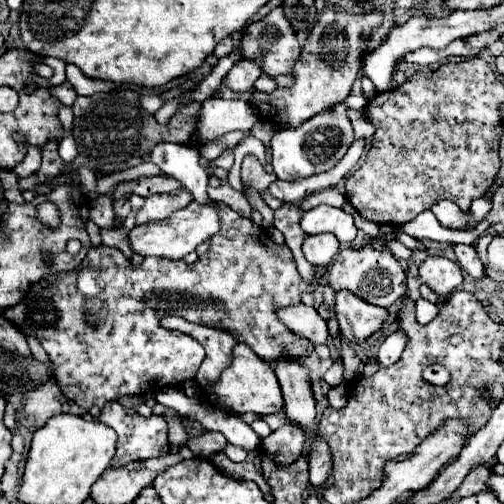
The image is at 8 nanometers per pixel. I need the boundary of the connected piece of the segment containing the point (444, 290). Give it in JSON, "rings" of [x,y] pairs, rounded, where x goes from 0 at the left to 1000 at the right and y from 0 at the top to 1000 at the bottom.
{"rings":[[[853,506],[833,526],[833,554],[873,585],[869,605],[877,609],[877,589],[893,585],[917,562],[917,534],[905,518],[893,518],[889,510]]]}

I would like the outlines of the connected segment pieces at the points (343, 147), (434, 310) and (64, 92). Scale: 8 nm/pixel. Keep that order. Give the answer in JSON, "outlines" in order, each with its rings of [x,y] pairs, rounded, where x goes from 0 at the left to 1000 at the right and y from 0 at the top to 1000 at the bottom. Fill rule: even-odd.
{"outlines":[[[[667,208],[663,220],[659,216],[643,220],[599,244],[591,256],[552,256],[536,280],[540,335],[552,347],[552,355],[567,359],[587,359],[651,339],[687,308],[698,280],[702,280],[702,260],[694,236],[687,232],[687,212]]],[[[829,593],[825,599],[825,633],[829,641],[849,643],[871,619],[865,603],[851,599],[845,593]]],[[[139,165],[111,169],[111,173],[103,173],[99,181],[103,181],[103,188],[107,188],[115,200],[123,200],[127,208],[143,208],[147,196],[151,196],[151,181],[147,181],[147,173],[143,173]]]]}

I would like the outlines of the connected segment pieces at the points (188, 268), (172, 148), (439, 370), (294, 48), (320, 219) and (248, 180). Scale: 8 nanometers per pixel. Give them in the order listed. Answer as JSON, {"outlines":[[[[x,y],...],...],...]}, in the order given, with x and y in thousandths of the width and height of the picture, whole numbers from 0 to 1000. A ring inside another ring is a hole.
{"outlines":[[[[440,407],[437,458],[417,470],[417,498],[401,506],[389,522],[373,526],[361,514],[341,518],[321,510],[290,510],[274,534],[262,534],[258,518],[238,494],[210,486],[179,490],[159,530],[131,542],[99,546],[95,554],[83,554],[79,562],[63,565],[56,585],[36,605],[8,613],[8,629],[20,641],[32,641],[32,649],[48,665],[63,665],[79,677],[79,685],[91,692],[107,720],[107,752],[115,756],[123,780],[175,815],[183,804],[202,808],[206,800],[242,784],[313,780],[325,768],[349,768],[389,748],[389,736],[409,706],[405,690],[373,665],[321,653],[317,633],[310,633],[310,625],[357,625],[369,637],[401,641],[409,649],[452,649],[468,677],[496,685],[500,696],[532,720],[560,708],[611,708],[619,696],[619,681],[607,669],[575,657],[552,633],[548,617],[560,609],[591,605],[599,577],[623,577],[635,565],[647,530],[623,534],[627,554],[619,562],[607,562],[587,534],[579,498],[567,486],[548,486],[520,450],[512,450],[496,435],[476,431],[456,411]]],[[[317,284],[302,296],[302,323],[310,323],[329,347],[353,355],[397,407],[413,407],[413,343],[393,323],[397,304],[373,288]]],[[[861,720],[861,724],[849,724],[841,736],[837,736],[837,748],[845,760],[853,764],[885,764],[893,756],[893,740],[885,736],[885,728]]],[[[544,14],[524,38],[488,54],[484,73],[480,73],[480,101],[484,101],[488,117],[520,125],[524,149],[532,149],[532,153],[548,153],[556,145],[579,141],[579,133],[595,109],[595,89],[591,89],[587,65],[583,65],[575,42],[567,38],[560,14]]],[[[631,407],[603,423],[599,454],[611,466],[627,462],[663,462],[675,482],[698,482],[706,470],[706,450],[698,427],[683,423],[679,415]]],[[[488,308],[484,319],[480,319],[480,359],[488,363],[488,371],[520,379],[540,359],[548,359],[548,347],[528,343],[524,331],[520,331],[520,323],[504,308]]]]}

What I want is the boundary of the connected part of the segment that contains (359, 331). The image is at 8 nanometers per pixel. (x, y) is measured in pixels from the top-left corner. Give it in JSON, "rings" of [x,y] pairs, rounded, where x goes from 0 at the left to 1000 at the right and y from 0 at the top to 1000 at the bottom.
{"rings":[[[694,577],[667,585],[667,633],[675,665],[698,681],[722,681],[770,633],[770,617],[706,593]]]}

